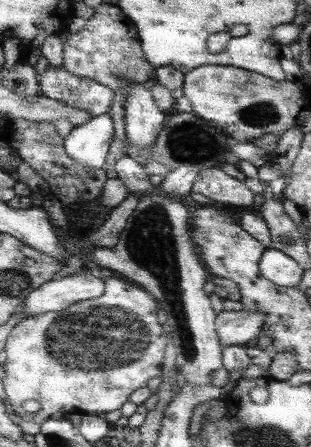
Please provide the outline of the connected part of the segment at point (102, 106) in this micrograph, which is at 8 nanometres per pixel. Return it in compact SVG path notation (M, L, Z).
M49 65L38 75L38 80L42 95L72 108L86 110L92 116L108 113L115 95L111 88L90 78L70 74L62 66Z

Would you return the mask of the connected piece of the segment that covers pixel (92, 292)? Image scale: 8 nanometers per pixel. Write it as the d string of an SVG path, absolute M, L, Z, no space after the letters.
M82 271L58 276L33 290L22 304L26 317L47 312L60 312L68 306L98 298L105 291L105 279Z

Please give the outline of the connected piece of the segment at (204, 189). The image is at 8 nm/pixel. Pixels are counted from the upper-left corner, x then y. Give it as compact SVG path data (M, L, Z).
M220 167L200 168L191 192L198 192L210 198L213 203L245 207L253 205L255 196L244 181L224 173Z

